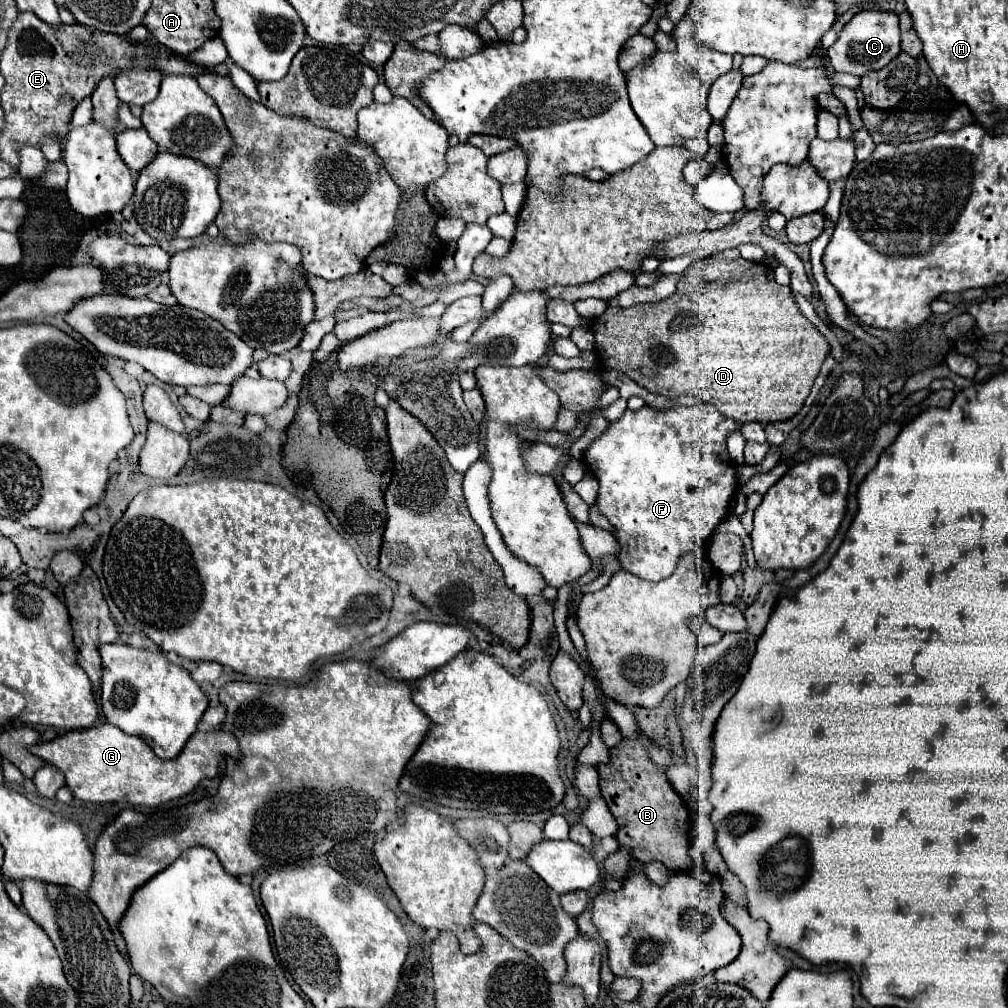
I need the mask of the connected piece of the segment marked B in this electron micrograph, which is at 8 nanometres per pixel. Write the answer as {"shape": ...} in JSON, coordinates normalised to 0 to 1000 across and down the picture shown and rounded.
{"shape":[[[617,733],[611,741],[605,745],[605,755],[593,759],[595,767],[595,783],[597,789],[613,816],[613,826],[611,832],[615,834],[617,840],[629,842],[629,850],[637,856],[647,856],[655,854],[659,856],[665,864],[683,864],[688,858],[685,850],[685,805],[681,797],[677,797],[677,791],[669,785],[669,781],[661,773],[661,763],[651,759],[643,747],[645,735],[641,733]]]}

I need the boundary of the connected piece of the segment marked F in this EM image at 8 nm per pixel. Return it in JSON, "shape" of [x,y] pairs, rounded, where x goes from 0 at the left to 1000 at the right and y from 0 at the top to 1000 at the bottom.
{"shape":[[[694,400],[690,404],[669,404],[667,408],[647,408],[645,404],[637,404],[635,408],[621,408],[613,418],[605,420],[603,426],[591,438],[585,439],[585,443],[579,449],[579,457],[581,457],[581,461],[585,463],[585,467],[591,471],[591,475],[595,479],[595,487],[593,487],[593,495],[591,495],[589,503],[609,523],[609,533],[613,535],[613,539],[617,543],[617,547],[613,551],[613,557],[615,557],[617,564],[621,564],[621,566],[625,566],[625,568],[629,568],[633,572],[639,572],[643,576],[657,576],[657,574],[667,570],[667,566],[671,564],[671,559],[673,559],[673,555],[677,551],[694,545],[698,541],[698,537],[704,535],[708,523],[722,511],[724,493],[732,485],[732,479],[730,479],[730,473],[728,473],[730,471],[730,461],[726,459],[726,455],[724,455],[724,451],[720,447],[720,432],[726,430],[726,428],[732,428],[730,418],[714,412],[714,408],[710,408],[702,400]]]}

